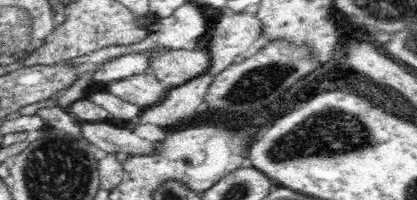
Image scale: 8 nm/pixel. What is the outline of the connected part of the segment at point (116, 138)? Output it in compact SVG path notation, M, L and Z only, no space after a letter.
M107 120L77 122L83 138L91 143L99 154L119 152L126 156L153 152L154 142L139 137L135 130L117 127L107 123Z

